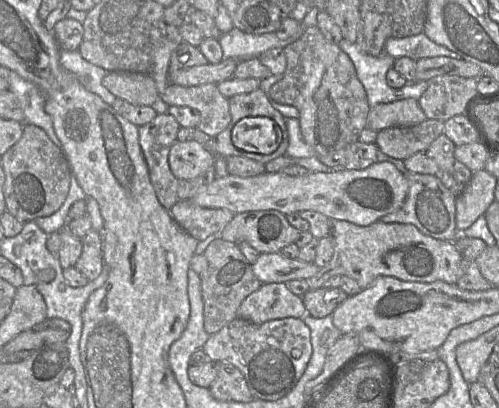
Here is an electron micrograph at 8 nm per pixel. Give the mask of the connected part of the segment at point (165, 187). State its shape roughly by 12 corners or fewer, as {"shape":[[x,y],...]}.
{"shape":[[168,112],[139,126],[139,144],[161,205],[179,201],[169,168],[180,124]]}

